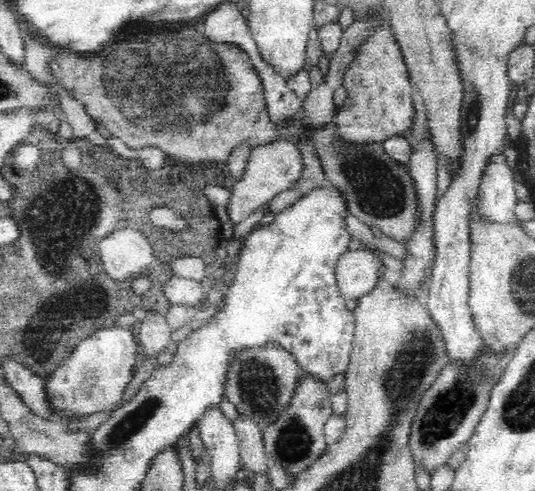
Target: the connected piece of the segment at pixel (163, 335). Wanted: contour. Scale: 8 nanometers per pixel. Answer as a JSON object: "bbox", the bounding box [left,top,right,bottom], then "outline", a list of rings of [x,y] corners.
{"bbox":[138,309,172,359],"outline":[[[146,309],[146,317],[139,321],[138,341],[141,343],[145,357],[156,359],[171,342],[172,329],[167,323],[166,316],[156,309]]]}

